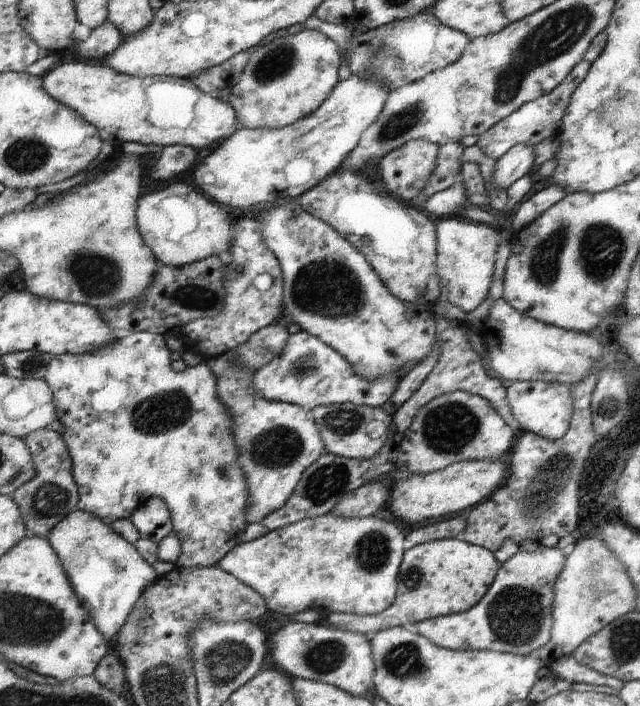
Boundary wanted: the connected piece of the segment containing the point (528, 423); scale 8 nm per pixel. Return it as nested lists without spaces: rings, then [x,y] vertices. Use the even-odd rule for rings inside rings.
[[[515,381],[507,388],[507,398],[520,432],[533,432],[549,441],[562,438],[568,432],[574,410],[569,385],[546,381]]]

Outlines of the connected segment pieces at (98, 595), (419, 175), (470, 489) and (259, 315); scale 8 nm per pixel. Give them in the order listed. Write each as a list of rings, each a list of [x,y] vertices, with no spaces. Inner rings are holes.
[[[76,509],[71,512],[56,524],[46,539],[61,560],[62,568],[64,568],[76,596],[80,600],[84,600],[84,604],[87,605],[87,611],[90,613],[90,618],[94,622],[96,630],[107,641],[110,640],[126,622],[128,615],[132,612],[138,598],[140,598],[142,590],[158,578],[156,570],[142,558],[133,544],[114,532],[112,527],[102,522],[100,518],[88,514],[86,511]]]
[[[416,139],[380,159],[380,176],[389,194],[413,204],[436,168],[438,150],[437,143]]]
[[[505,459],[496,462],[460,461],[428,474],[409,474],[408,470],[402,468],[395,472],[396,476],[391,484],[390,512],[393,514],[393,519],[402,525],[456,514],[458,510],[470,508],[484,501],[496,488],[500,488],[507,480],[506,472]]]
[[[242,218],[236,222],[232,230],[232,246],[230,246],[232,262],[226,264],[228,272],[224,274],[222,280],[222,286],[226,290],[222,312],[218,312],[218,316],[214,318],[197,318],[182,328],[172,330],[172,334],[180,338],[187,356],[194,352],[200,354],[204,360],[216,358],[228,350],[246,344],[252,334],[270,326],[272,322],[276,323],[284,314],[282,304],[284,275],[278,258],[266,248],[262,224],[256,219]],[[260,274],[272,276],[272,286],[266,291],[259,290],[252,283],[252,280]]]

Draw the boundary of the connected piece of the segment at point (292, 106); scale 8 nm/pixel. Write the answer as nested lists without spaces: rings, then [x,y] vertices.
[[[306,29],[293,35],[290,35],[287,32],[280,33],[278,35],[274,35],[270,39],[267,39],[262,44],[257,45],[256,48],[257,49],[254,51],[254,54],[248,58],[248,64],[244,67],[244,72],[240,75],[240,80],[238,80],[238,82],[230,89],[230,94],[228,94],[227,103],[234,108],[234,112],[236,112],[236,120],[242,124],[244,129],[277,129],[290,126],[291,124],[294,124],[294,122],[298,122],[298,120],[302,120],[302,118],[310,116],[312,112],[316,112],[316,110],[322,106],[322,102],[324,102],[324,100],[332,94],[332,89],[336,86],[336,84],[338,84],[338,69],[340,68],[343,60],[342,50],[339,49],[336,42],[332,41],[331,38],[327,37],[322,32],[314,29]]]

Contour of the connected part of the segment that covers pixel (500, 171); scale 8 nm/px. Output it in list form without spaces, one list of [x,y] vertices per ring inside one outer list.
[[[519,144],[508,149],[500,158],[496,159],[492,182],[508,190],[513,182],[522,178],[530,172],[530,169],[536,164],[534,147]]]

